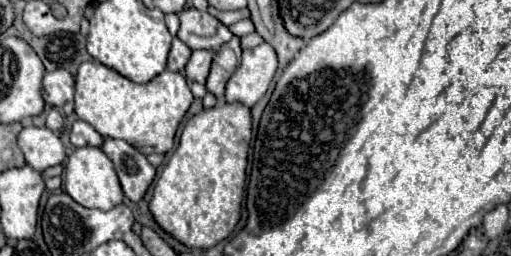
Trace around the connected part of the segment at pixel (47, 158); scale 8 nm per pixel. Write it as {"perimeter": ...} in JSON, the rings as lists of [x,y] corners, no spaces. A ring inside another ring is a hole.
{"perimeter":[[[27,126],[19,132],[17,142],[25,156],[25,162],[35,170],[45,170],[65,160],[65,146],[49,128]]]}

